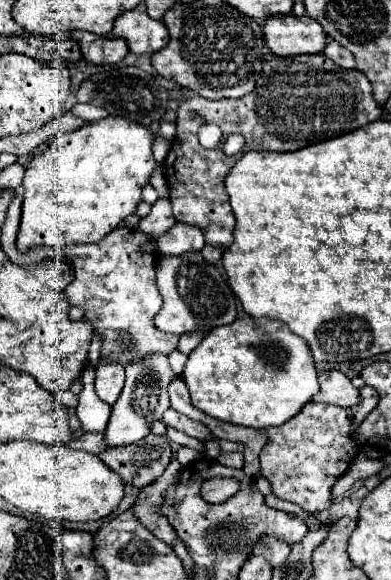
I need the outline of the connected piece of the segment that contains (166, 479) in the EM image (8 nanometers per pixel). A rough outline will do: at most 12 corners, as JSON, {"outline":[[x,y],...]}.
{"outline":[[181,464],[167,470],[139,490],[131,510],[157,538],[173,546],[175,530],[159,512],[165,488],[179,480]]}

